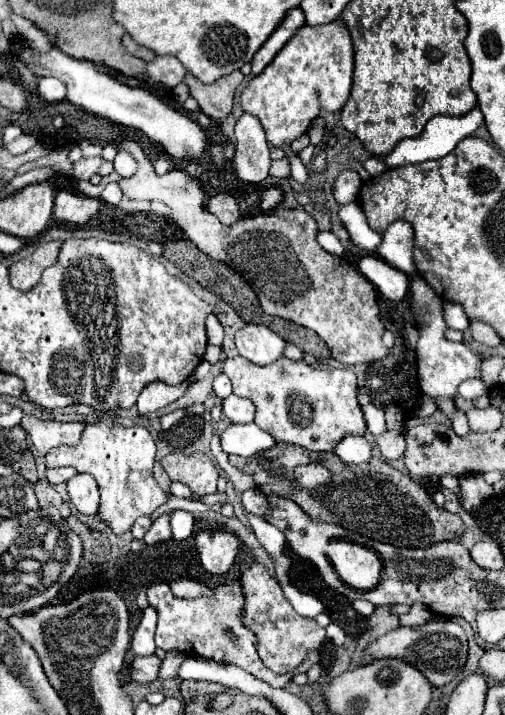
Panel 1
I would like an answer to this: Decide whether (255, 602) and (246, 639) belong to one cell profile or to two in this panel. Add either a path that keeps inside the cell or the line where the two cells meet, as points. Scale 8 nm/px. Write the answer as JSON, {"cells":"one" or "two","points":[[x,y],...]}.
{"cells":"two","points":[[241,579],[245,594],[244,626],[250,628],[256,634],[259,657],[272,672],[276,674],[293,672],[306,659],[309,651],[318,650]]}

